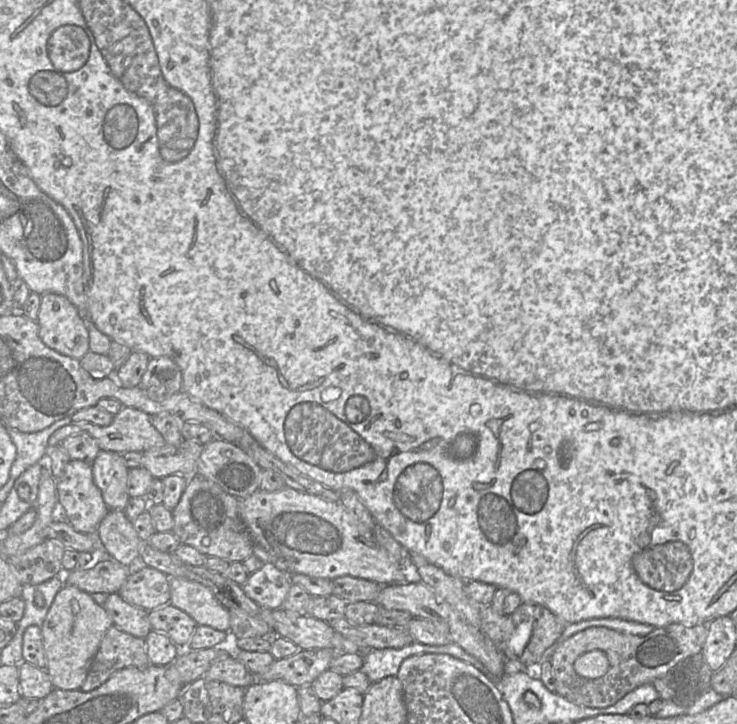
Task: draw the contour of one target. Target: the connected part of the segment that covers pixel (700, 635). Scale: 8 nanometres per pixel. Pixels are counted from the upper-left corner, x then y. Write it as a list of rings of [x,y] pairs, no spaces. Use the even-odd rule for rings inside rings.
[[[673,623],[655,627],[646,635],[626,634],[601,626],[581,630],[562,642],[551,656],[556,693],[579,706],[612,706],[637,687],[652,684],[654,680],[662,678],[683,659],[702,652],[708,634],[707,625],[687,626]],[[592,650],[603,651],[609,661],[606,674],[595,679],[582,677],[574,669],[575,660]]]

